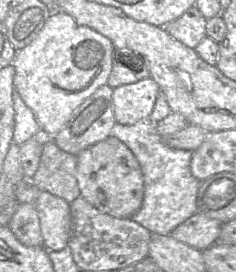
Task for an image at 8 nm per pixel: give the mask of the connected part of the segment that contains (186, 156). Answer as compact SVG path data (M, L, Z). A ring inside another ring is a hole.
M146 117L135 124L115 123L110 135L121 140L137 158L143 178L144 197L139 210L131 219L152 234L170 235L181 223L197 212L197 195L201 181L191 172L190 162L193 151L167 146L162 136L156 133L155 123Z

